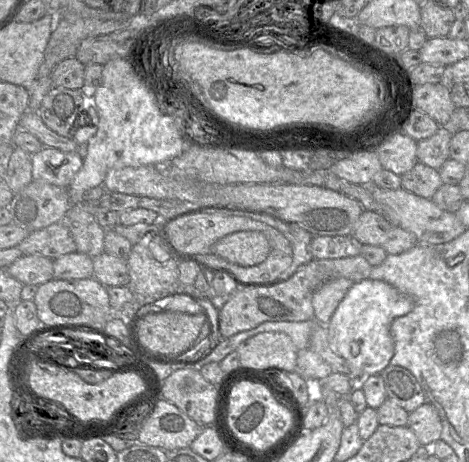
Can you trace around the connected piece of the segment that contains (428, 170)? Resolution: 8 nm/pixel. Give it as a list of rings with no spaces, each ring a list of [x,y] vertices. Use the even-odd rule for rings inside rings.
[[[421,162],[401,176],[404,190],[425,199],[431,199],[437,189],[443,185],[438,170]]]

